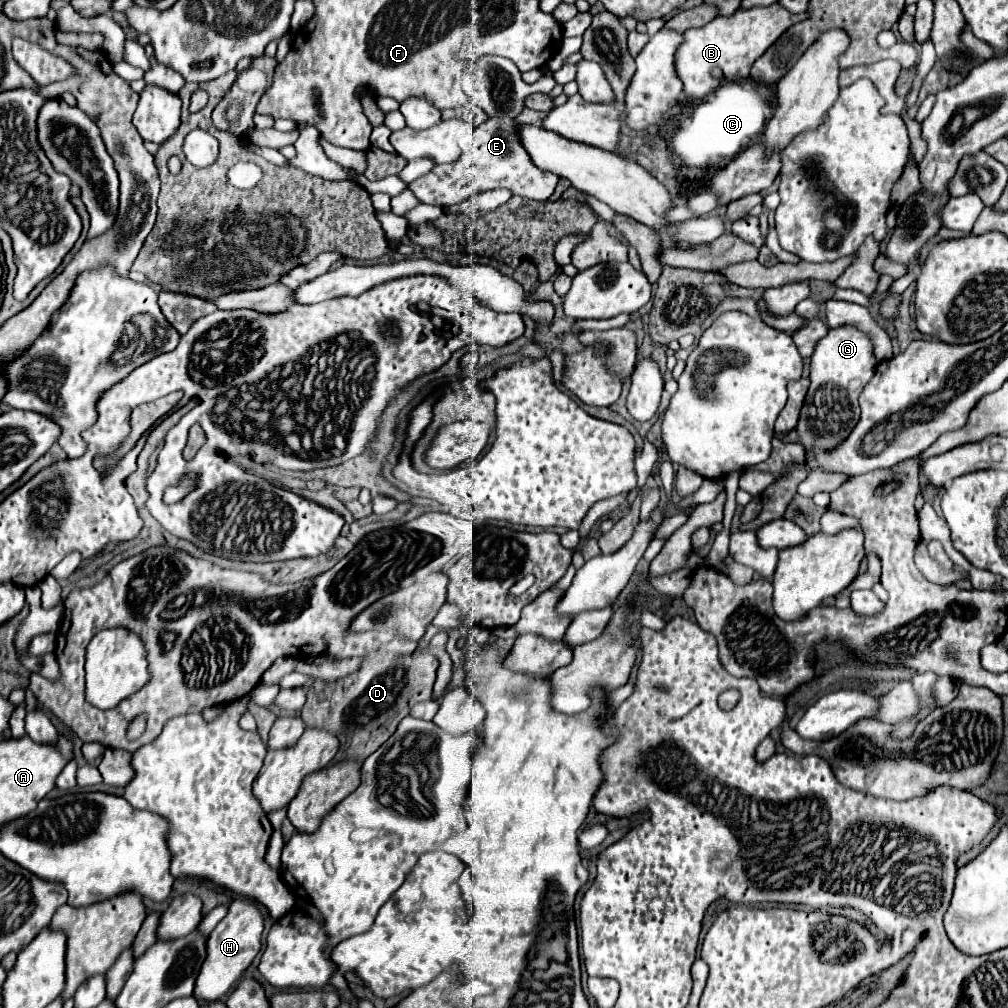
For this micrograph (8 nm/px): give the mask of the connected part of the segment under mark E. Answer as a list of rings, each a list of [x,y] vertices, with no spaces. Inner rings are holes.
[[[484,56],[474,64],[472,76],[468,76],[466,90],[472,102],[476,102],[488,116],[484,124],[476,128],[476,140],[470,152],[462,154],[460,160],[452,164],[436,164],[428,174],[416,178],[408,184],[414,196],[424,204],[434,206],[450,206],[458,204],[478,192],[494,190],[494,188],[508,188],[516,196],[526,196],[528,200],[548,200],[554,194],[558,176],[552,172],[542,172],[534,166],[528,152],[524,150],[520,136],[518,136],[518,116],[524,110],[524,100],[532,92],[550,92],[556,86],[552,76],[542,76],[536,84],[526,84],[510,64],[510,60],[502,60],[498,56]]]

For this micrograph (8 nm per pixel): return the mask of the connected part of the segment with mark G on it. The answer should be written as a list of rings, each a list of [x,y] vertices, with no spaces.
[[[852,324],[830,328],[828,334],[816,342],[810,364],[810,388],[796,426],[804,448],[810,448],[810,444],[816,448],[834,448],[834,444],[840,444],[852,432],[860,418],[858,396],[874,376],[876,366],[878,360],[870,336]]]

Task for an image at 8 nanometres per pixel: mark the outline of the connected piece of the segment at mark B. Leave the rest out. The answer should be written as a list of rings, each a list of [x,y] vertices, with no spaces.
[[[780,4],[756,6],[750,10],[740,8],[732,16],[718,16],[706,26],[690,28],[684,32],[684,44],[676,52],[676,72],[684,82],[684,94],[704,98],[724,82],[744,80],[752,64],[760,58],[790,26],[808,18],[808,12],[792,14]]]

